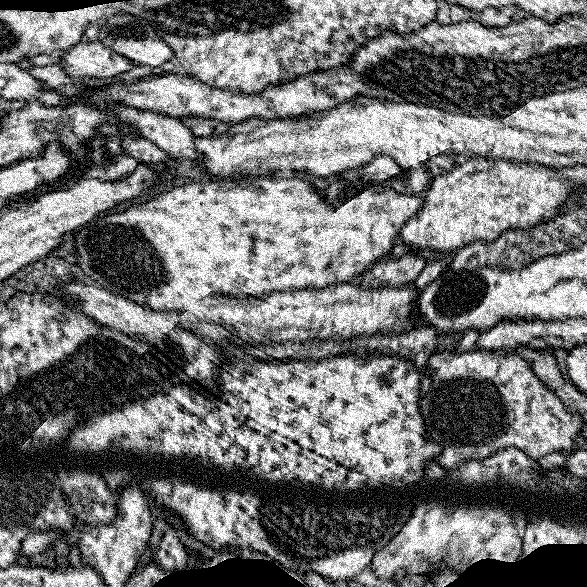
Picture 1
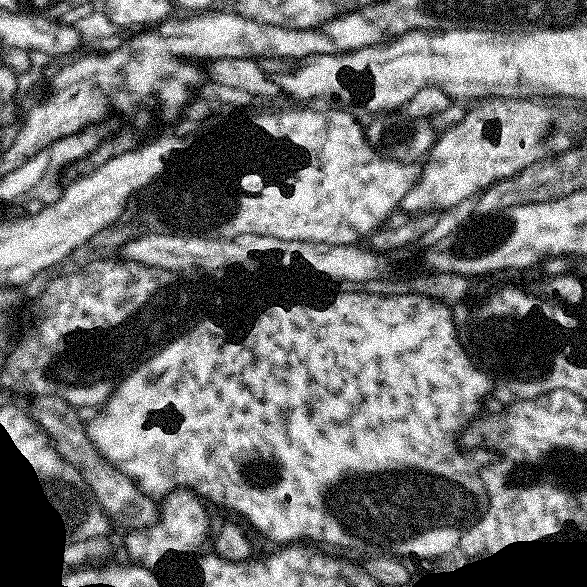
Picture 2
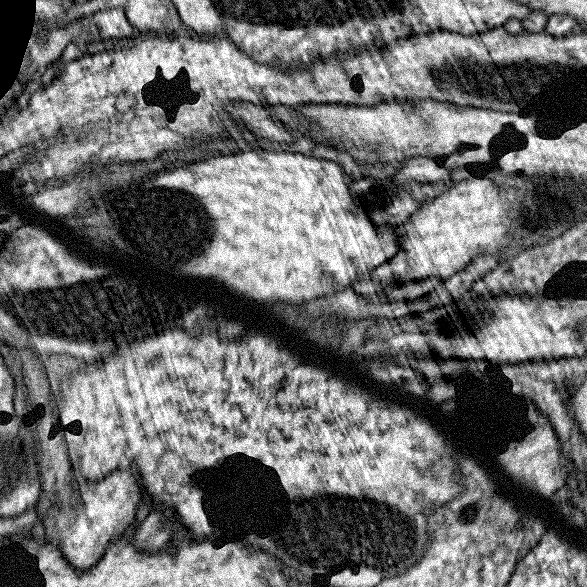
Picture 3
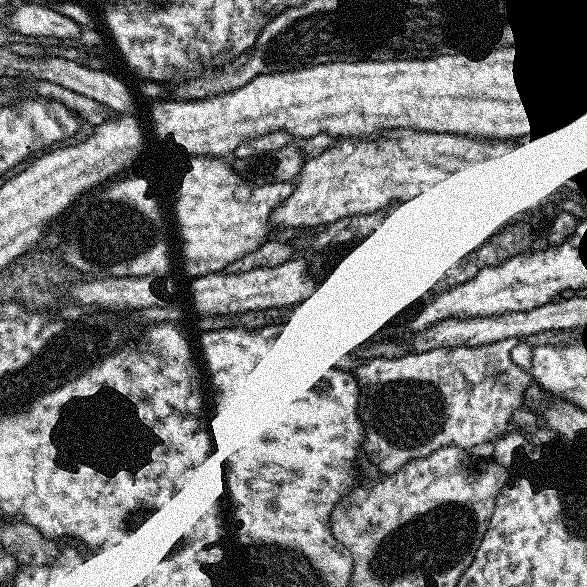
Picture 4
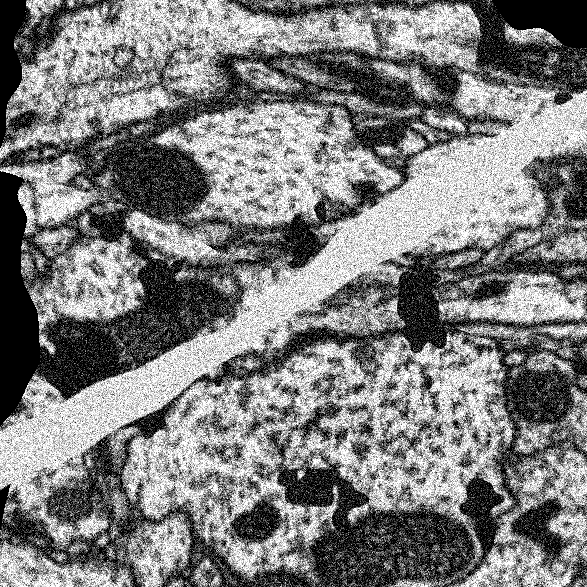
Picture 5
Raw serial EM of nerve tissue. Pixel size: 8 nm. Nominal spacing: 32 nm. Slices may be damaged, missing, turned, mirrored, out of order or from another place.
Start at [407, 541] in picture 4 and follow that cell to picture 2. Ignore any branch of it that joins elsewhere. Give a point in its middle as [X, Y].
[559, 447]

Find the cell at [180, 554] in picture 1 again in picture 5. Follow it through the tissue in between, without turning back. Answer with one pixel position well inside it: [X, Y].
[207, 578]

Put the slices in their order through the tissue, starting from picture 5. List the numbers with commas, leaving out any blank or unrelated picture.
5, 3, 2, 1, 4

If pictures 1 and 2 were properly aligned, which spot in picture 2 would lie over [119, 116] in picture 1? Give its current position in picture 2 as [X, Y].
[174, 62]

